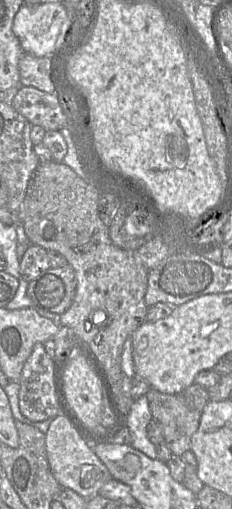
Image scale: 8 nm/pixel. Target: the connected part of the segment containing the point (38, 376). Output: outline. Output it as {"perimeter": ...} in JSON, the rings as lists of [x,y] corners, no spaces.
{"perimeter":[[[36,343],[19,380],[19,407],[28,419],[39,422],[59,415],[55,368],[43,345]]]}

